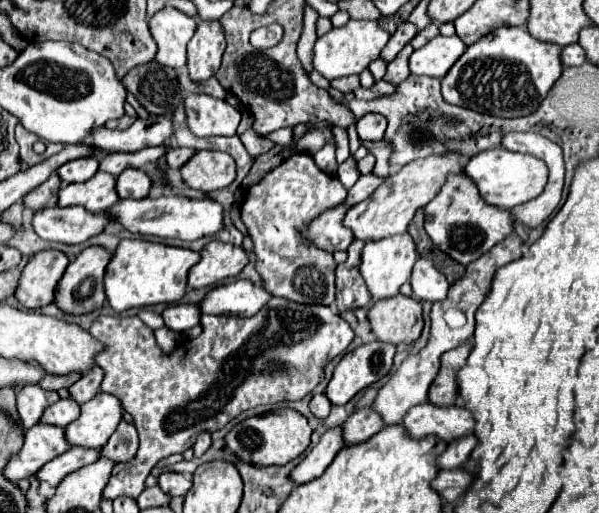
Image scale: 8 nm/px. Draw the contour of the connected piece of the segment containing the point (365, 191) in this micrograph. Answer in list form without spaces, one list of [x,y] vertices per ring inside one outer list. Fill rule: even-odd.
[[[368,173],[368,175],[360,175],[358,181],[350,187],[348,197],[342,201],[342,205],[352,207],[352,205],[356,205],[356,203],[368,199],[368,197],[374,193],[374,189],[376,189],[382,181],[384,181],[384,179],[378,179],[378,177],[372,175],[372,173]]]

